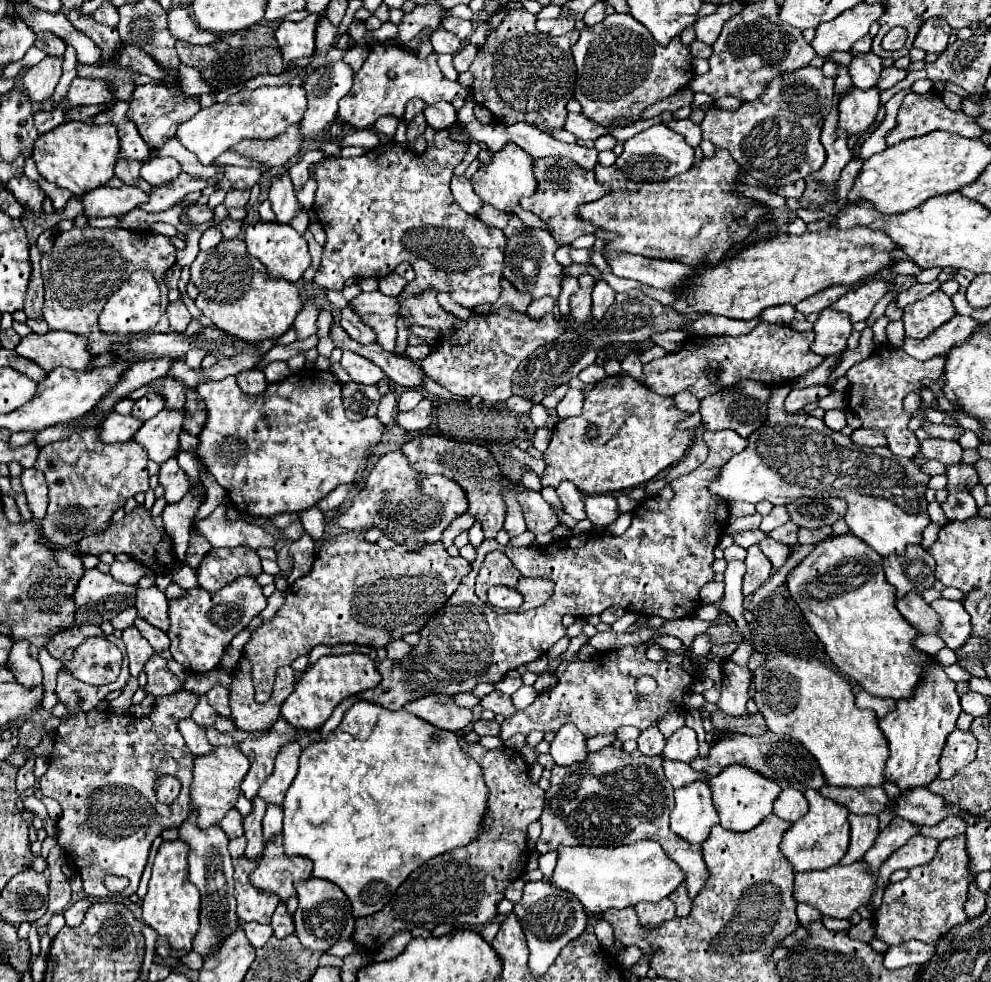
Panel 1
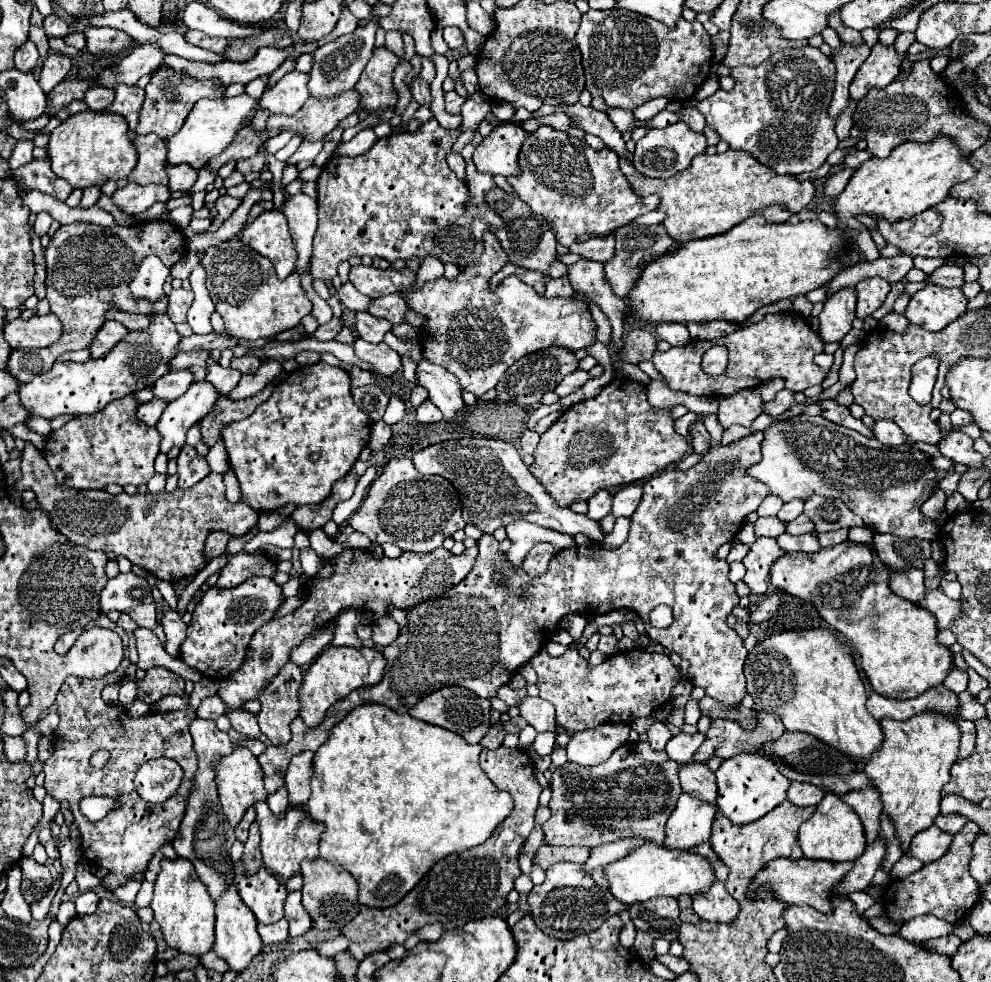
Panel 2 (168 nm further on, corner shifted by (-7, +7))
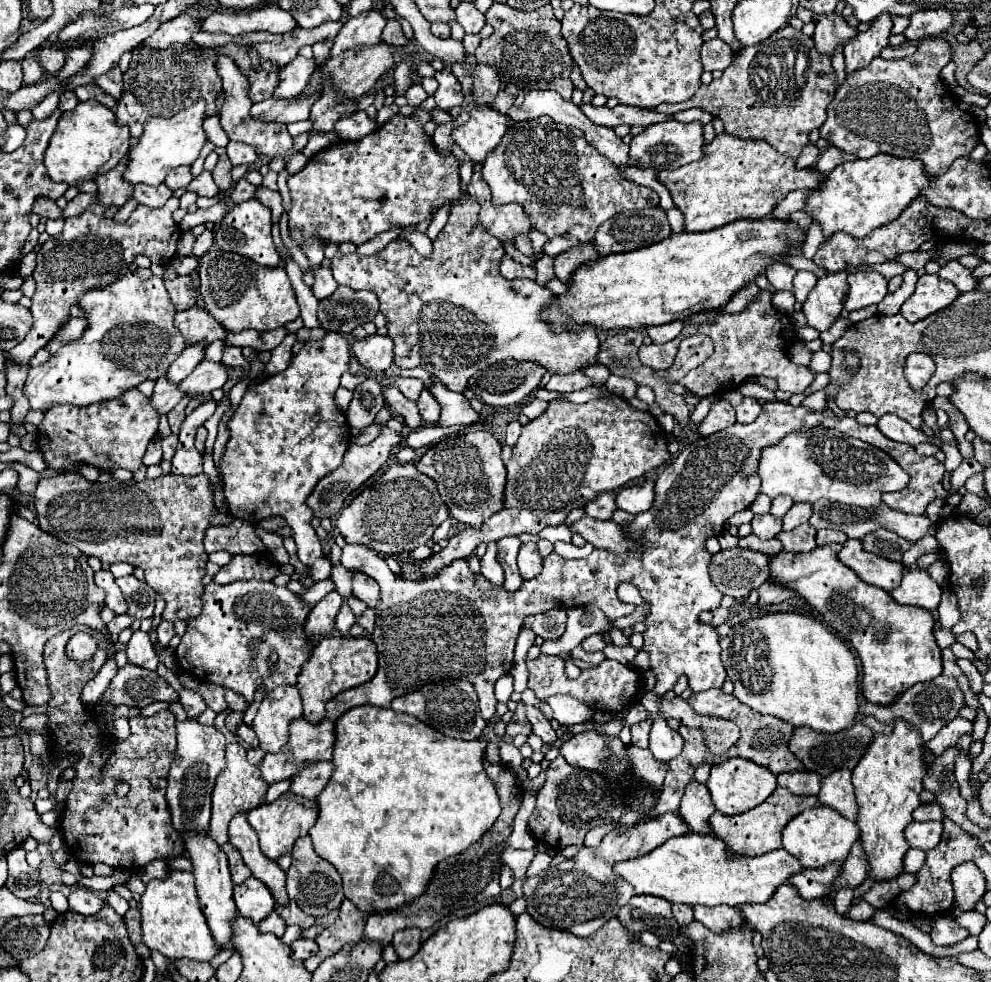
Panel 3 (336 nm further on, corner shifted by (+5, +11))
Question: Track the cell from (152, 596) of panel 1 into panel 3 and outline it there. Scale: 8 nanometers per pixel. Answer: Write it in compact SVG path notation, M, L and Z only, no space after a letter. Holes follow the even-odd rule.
M162 620L162 624L158 626L156 634L158 634L158 642L166 648L166 646L168 646L168 642L170 642L170 638L174 636L174 624L170 624L170 622Z

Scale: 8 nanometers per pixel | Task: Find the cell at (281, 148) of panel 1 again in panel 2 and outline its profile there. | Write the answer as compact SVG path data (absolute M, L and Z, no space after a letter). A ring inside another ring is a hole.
M354 90L338 100L308 100L298 116L270 116L268 130L290 130L302 138L302 142L318 142L330 134L336 124L348 114L358 110L358 94Z

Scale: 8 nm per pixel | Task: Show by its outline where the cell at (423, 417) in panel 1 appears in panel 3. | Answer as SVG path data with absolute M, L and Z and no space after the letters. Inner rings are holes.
M422 390L420 398L418 398L418 408L420 408L420 416L424 422L436 424L440 418L440 404L434 400L434 396L428 390Z

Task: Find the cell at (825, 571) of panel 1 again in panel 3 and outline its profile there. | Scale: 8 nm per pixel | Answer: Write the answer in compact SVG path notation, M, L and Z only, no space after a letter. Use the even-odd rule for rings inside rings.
M838 544L820 546L808 554L780 552L770 560L772 580L798 590L848 640L862 660L862 692L872 704L896 702L916 682L942 674L942 654L934 638L934 616L918 606L900 606L882 588L870 586L838 560Z

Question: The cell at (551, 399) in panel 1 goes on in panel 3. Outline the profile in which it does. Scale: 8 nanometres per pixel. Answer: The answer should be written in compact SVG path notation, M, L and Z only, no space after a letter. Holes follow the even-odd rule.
M574 372L570 376L552 376L548 382L548 390L562 392L562 394L576 392L576 390L582 390L588 386L592 386L592 380L584 372Z

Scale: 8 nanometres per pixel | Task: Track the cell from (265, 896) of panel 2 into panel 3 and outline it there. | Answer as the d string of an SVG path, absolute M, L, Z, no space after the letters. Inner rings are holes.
M254 876L234 886L234 902L238 912L242 916L250 916L254 924L260 924L270 910L274 910L274 898L270 896L270 890Z

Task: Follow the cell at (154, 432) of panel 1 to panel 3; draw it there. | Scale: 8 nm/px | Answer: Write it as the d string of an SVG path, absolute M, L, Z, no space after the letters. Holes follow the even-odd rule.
M202 360L202 364L186 380L180 382L180 388L186 394L194 394L198 398L202 394L210 394L216 388L222 388L228 378L230 376L228 376L228 366L226 364Z

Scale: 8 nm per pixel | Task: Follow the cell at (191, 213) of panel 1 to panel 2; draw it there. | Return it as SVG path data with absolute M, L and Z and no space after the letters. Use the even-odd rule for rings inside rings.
M220 196L216 202L214 202L214 208L216 208L216 217L212 220L211 226L208 232L215 232L223 224L224 220L230 218L230 214L240 206L240 198L232 198L232 196Z

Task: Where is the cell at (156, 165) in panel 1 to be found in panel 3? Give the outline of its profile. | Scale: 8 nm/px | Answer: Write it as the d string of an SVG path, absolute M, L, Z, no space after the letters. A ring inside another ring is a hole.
M178 166L174 170L168 172L166 176L166 186L172 188L172 190L178 190L178 188L186 188L192 180L192 172L190 172L190 166Z

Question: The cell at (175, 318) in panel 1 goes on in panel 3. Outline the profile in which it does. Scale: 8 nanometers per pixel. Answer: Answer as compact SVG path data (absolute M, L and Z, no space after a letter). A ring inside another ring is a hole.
M178 276L174 280L164 280L164 286L170 292L170 298L174 300L178 310L190 308L198 298L198 290L190 282L190 276Z

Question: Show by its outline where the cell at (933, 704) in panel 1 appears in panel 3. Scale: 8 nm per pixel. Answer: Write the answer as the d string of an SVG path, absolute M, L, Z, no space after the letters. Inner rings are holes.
M898 720L890 736L874 736L874 744L852 772L852 786L858 804L856 824L860 828L860 844L868 856L868 878L874 882L894 880L904 872L904 854L908 842L904 828L912 822L912 812L920 806L922 778L926 768L922 764L924 742L918 730L904 720Z

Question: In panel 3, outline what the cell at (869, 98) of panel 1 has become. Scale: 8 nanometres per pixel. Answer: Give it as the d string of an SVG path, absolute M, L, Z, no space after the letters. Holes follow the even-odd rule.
M884 12L874 22L870 22L870 28L866 32L858 32L844 46L846 74L864 68L864 64L870 64L874 58L878 58L880 50L888 46L890 30L892 30L892 16Z

